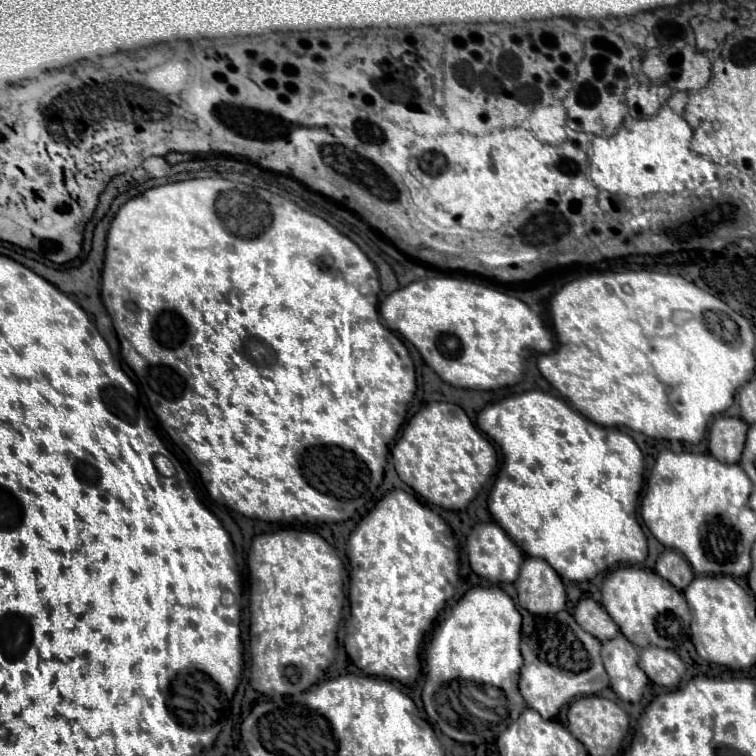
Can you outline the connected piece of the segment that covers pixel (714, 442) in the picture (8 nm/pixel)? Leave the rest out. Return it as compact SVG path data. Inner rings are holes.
M717 417L709 427L709 451L721 463L739 463L749 425L739 417Z

